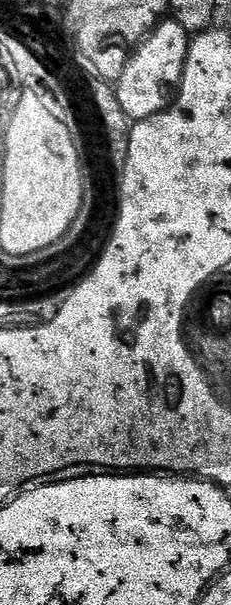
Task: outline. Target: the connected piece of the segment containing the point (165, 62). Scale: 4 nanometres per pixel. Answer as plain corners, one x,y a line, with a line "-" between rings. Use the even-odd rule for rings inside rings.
174,17
164,18
147,34
144,39
140,39
135,51
127,59
127,64
123,67
123,72
119,75
119,85
123,89
132,89
129,92
118,92
119,99
124,103
151,103
151,105
161,105
161,87
168,83
171,87
171,81
177,81
177,75
183,75
185,69
185,61
189,53
189,45
191,44
192,36
185,29
185,25
181,25

